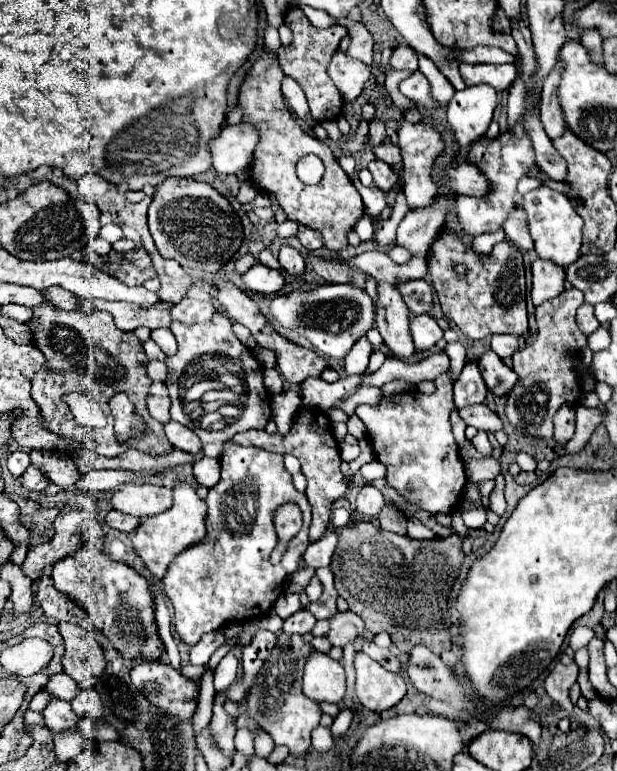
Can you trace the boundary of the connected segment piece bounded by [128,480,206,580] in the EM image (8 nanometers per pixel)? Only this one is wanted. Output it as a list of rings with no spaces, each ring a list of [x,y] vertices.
[[[176,480],[170,490],[172,490],[172,496],[174,496],[172,506],[166,512],[162,512],[162,514],[156,514],[156,516],[150,516],[150,518],[142,518],[140,526],[134,532],[128,534],[136,554],[142,556],[144,564],[148,566],[148,570],[158,580],[164,578],[164,572],[166,572],[168,564],[176,558],[176,554],[180,554],[186,546],[202,540],[204,538],[204,530],[206,530],[204,528],[206,502],[198,498],[196,488],[190,482],[186,482],[186,480]]]

